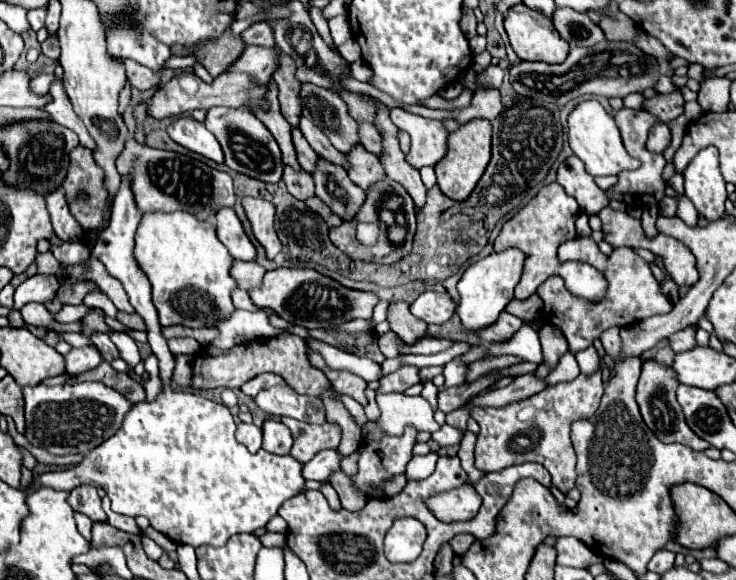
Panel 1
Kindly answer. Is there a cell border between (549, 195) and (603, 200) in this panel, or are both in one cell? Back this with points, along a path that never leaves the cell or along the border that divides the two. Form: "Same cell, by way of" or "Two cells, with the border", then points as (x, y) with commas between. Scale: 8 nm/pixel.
Two cells, with the border (557, 181), (567, 192), (567, 195), (576, 199), (581, 211)

